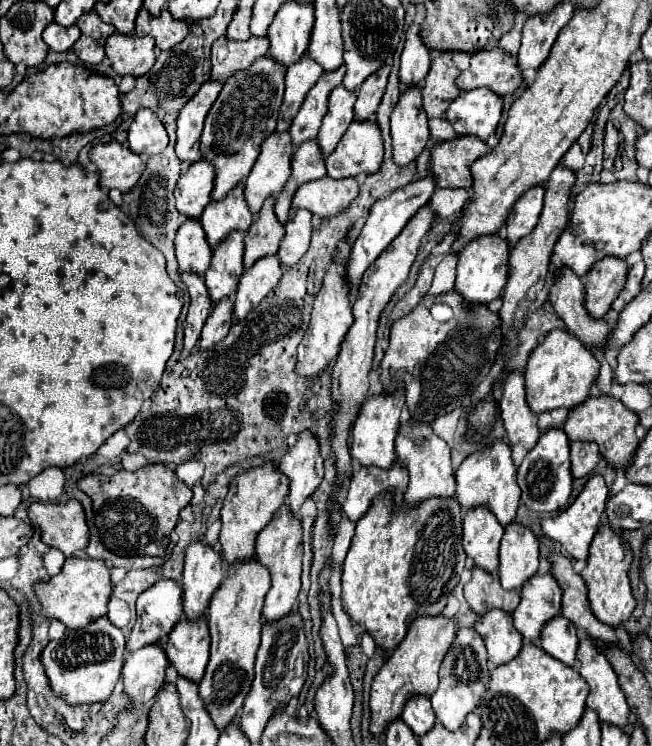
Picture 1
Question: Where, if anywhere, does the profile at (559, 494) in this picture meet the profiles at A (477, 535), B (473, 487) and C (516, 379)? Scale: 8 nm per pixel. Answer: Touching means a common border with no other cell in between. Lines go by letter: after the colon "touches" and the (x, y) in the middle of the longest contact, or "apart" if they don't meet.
A: apart
B: touches (518, 485)
C: touches (536, 443)

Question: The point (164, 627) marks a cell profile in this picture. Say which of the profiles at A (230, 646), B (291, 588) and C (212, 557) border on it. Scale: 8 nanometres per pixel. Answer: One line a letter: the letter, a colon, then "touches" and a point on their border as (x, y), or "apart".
A: apart
B: apart
C: touches (181, 600)

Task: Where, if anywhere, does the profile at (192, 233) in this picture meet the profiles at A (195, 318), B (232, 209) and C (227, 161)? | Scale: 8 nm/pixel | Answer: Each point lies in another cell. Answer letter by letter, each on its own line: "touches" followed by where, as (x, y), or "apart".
A: touches (192, 272)
B: touches (205, 235)
C: apart

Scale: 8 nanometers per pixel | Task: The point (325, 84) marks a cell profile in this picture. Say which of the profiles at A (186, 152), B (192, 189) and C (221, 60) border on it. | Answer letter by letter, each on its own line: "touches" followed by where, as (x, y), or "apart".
A: apart
B: apart
C: apart

